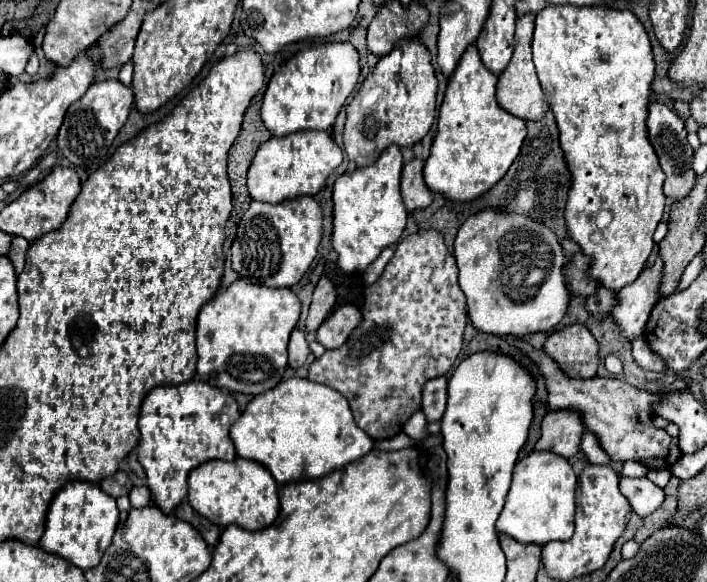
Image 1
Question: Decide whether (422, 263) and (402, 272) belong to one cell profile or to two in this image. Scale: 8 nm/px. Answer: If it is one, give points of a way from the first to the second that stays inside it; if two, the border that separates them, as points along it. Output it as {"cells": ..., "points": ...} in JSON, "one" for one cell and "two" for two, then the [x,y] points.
{"cells":"one","points":[[403,271]]}

